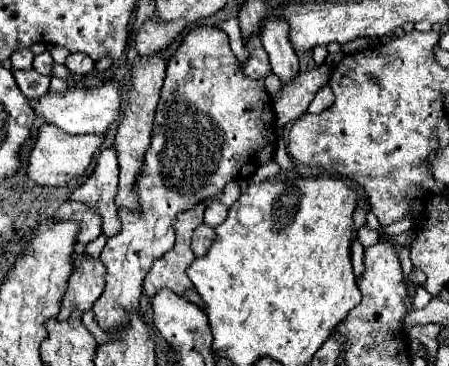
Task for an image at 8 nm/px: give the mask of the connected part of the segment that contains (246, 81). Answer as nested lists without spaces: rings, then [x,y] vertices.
[[[214,28],[190,30],[168,62],[162,96],[154,116],[152,142],[148,152],[144,154],[144,164],[136,174],[134,192],[138,196],[140,208],[118,210],[122,228],[116,236],[108,238],[100,254],[102,262],[106,264],[106,288],[104,294],[94,302],[92,310],[102,330],[126,324],[128,322],[126,312],[138,308],[144,276],[152,268],[154,260],[164,256],[174,246],[176,234],[172,226],[176,222],[176,216],[208,200],[210,196],[220,194],[230,180],[250,178],[262,162],[268,162],[272,158],[274,142],[276,142],[276,116],[272,108],[272,96],[268,94],[264,80],[246,78],[240,72],[238,58],[232,54],[228,36],[222,30]]]

